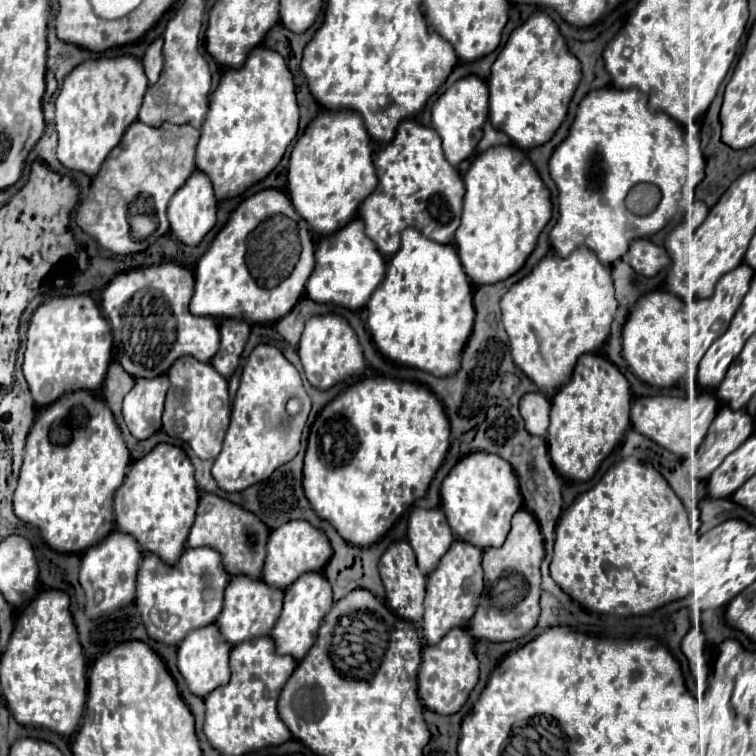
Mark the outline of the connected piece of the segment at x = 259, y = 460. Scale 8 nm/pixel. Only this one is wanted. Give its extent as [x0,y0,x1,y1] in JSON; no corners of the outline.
[212,346,310,492]

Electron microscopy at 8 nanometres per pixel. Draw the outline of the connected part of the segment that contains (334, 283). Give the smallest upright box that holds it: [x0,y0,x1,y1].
[306,220,386,310]

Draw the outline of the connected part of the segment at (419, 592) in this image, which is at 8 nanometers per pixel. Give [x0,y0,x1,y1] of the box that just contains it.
[380,542,426,622]

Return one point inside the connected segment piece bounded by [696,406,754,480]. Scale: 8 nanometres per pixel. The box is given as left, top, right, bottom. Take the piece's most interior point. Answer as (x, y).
(732, 427)

